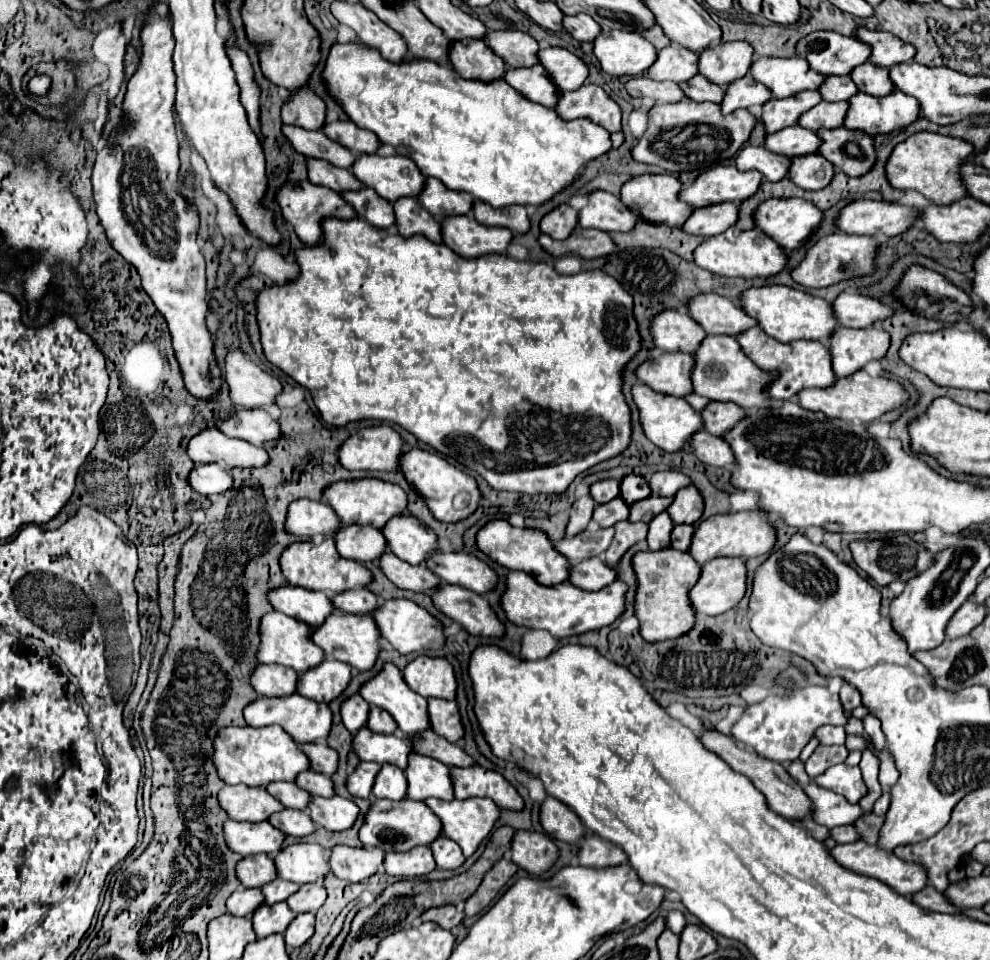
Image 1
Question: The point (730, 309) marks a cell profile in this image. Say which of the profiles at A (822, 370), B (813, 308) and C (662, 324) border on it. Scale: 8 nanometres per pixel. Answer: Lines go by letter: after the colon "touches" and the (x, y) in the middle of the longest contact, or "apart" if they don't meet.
A: touches (747, 329)
B: touches (748, 313)
C: touches (698, 323)

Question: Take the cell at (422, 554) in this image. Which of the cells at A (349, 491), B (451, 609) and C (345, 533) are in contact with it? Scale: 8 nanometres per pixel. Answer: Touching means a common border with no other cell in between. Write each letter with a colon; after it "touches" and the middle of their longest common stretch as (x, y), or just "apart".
A: touches (393, 518)
B: apart
C: touches (385, 539)

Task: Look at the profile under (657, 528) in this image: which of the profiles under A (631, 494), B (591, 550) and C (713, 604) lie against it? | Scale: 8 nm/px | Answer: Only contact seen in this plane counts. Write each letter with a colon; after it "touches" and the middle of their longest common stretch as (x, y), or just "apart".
A: apart
B: apart
C: apart

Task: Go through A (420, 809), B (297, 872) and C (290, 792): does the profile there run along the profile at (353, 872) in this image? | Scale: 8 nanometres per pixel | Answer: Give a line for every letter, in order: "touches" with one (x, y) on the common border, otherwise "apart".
A: touches (375, 847)
B: touches (329, 863)
C: apart

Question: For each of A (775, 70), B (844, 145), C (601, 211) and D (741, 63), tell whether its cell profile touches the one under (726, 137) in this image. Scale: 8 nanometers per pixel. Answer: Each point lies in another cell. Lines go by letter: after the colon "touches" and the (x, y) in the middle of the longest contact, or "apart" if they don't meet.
A: apart
B: apart
C: apart
D: apart

